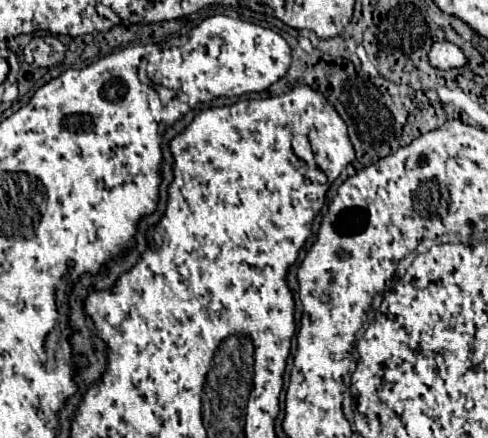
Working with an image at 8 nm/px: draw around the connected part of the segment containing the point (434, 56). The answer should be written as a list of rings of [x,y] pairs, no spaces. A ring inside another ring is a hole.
[[[437,41],[429,51],[429,63],[437,69],[463,67],[467,63],[465,53],[451,41]]]

